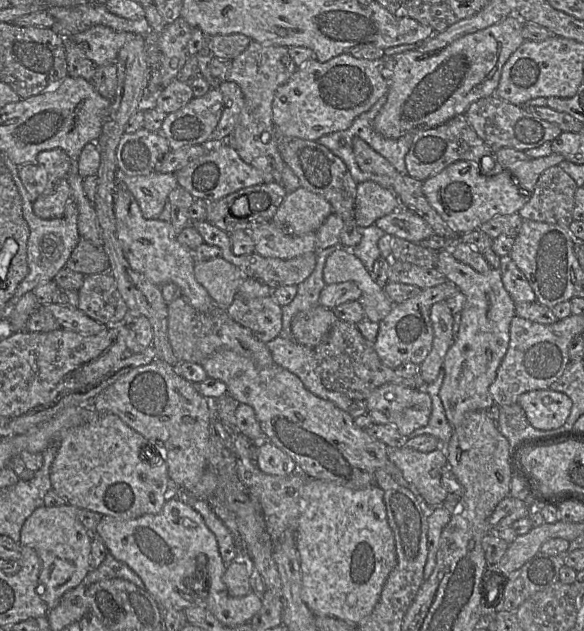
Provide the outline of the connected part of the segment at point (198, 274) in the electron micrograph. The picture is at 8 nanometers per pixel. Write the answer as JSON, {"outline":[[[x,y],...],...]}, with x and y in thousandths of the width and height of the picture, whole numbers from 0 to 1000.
{"outline":[[[380,406],[337,414],[332,420],[332,436],[372,483],[384,490],[399,479],[413,452],[423,442],[408,423]]]}

